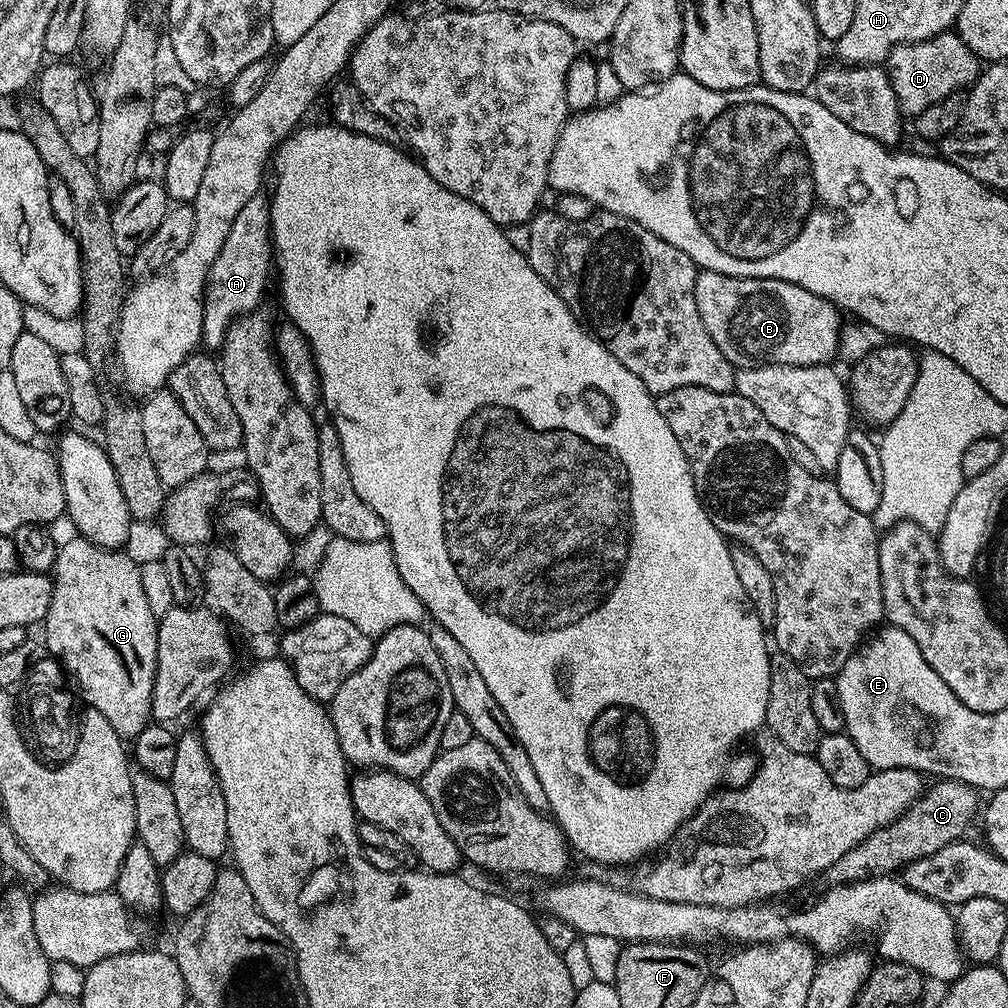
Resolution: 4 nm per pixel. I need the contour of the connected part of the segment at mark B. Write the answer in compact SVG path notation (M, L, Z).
M697 271L694 282L694 302L702 318L702 326L710 330L714 346L726 354L733 366L755 366L758 364L781 364L782 366L825 366L837 359L840 350L842 313L828 300L802 290L794 282L782 282L770 278L749 276L727 276L717 272Z

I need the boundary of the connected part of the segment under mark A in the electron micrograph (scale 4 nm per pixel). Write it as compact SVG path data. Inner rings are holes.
M258 194L238 210L238 218L234 218L234 226L230 226L230 234L226 234L226 242L222 242L222 250L218 250L218 258L214 258L208 271L208 284L204 287L203 343L209 344L209 349L219 349L233 323L261 307L268 271L271 273L273 268L270 200L267 195Z

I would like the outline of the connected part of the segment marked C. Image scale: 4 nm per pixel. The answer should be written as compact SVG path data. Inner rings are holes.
M940 778L935 783L933 788L931 785L925 791L913 808L906 810L906 814L890 822L890 826L870 834L870 838L866 838L854 850L842 854L842 858L838 858L838 862L828 868L827 883L832 886L853 884L856 880L894 874L916 859L926 858L927 855L942 850L947 844L961 839L975 814L977 817L980 808L977 791L961 780Z

